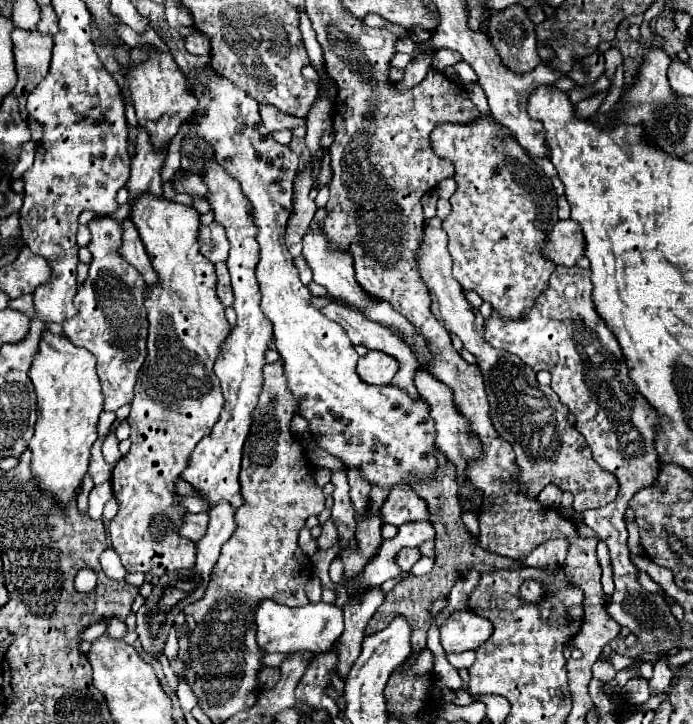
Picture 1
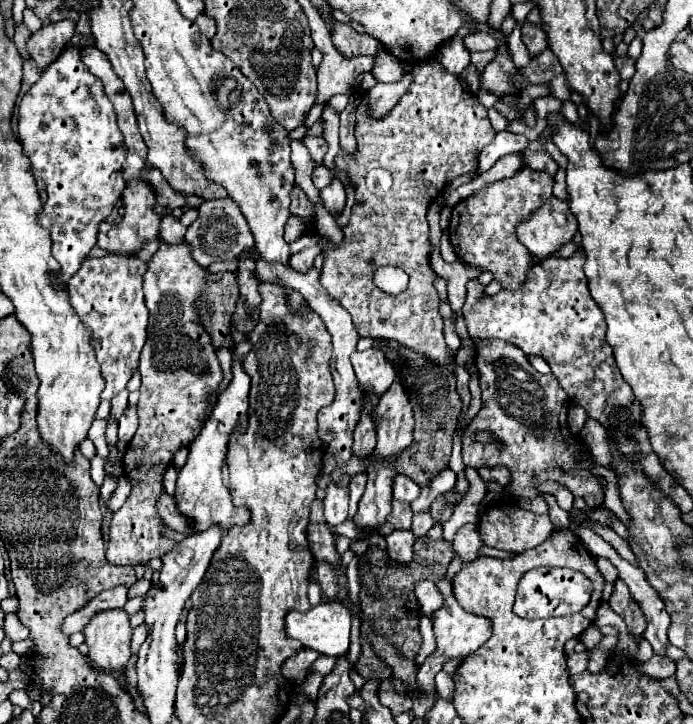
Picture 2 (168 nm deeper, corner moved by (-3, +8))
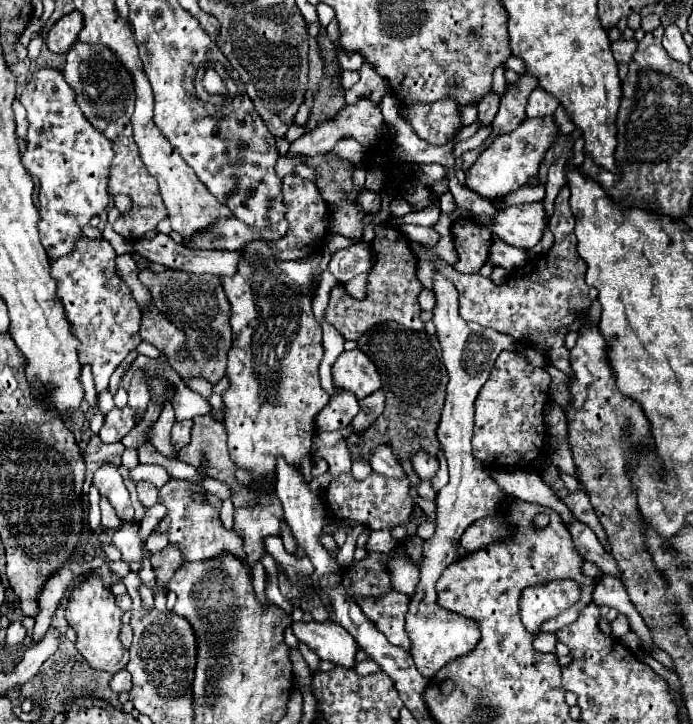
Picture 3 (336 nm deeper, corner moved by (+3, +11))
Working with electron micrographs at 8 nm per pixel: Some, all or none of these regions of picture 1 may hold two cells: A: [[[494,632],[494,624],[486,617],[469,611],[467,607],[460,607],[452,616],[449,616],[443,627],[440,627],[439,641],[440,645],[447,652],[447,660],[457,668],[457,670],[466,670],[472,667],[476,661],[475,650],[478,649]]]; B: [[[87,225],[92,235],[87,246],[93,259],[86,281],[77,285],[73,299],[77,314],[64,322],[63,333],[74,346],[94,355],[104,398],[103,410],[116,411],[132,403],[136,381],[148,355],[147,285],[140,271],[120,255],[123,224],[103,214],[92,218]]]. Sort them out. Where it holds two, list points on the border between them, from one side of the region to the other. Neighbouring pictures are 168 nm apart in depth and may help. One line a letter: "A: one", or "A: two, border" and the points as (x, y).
A: two, border (474, 651), (466, 649), (460, 652), (447, 653)
B: one

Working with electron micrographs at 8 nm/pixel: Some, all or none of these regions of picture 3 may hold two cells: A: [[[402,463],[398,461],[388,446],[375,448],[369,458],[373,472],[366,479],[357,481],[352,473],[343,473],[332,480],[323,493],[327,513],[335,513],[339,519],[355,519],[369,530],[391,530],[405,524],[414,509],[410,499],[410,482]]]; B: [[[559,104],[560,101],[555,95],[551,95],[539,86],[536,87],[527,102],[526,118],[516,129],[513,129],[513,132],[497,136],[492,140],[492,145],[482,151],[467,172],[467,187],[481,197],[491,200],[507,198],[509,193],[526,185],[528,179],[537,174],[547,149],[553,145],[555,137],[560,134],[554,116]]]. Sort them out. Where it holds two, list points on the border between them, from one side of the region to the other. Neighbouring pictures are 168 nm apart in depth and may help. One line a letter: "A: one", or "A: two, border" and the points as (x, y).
A: two, border (373, 472), (388, 477), (400, 478), (405, 476)
B: two, border (553, 115), (539, 116), (526, 117)

